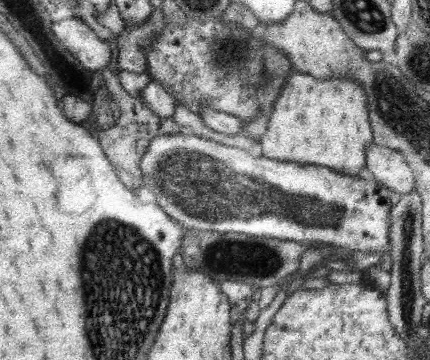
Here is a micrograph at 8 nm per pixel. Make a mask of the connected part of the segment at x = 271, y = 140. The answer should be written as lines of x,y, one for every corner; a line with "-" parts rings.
292,70
272,106
266,132
258,141
267,159
318,165
356,177
365,169
366,148
373,142
367,95
360,83
348,76
319,80

